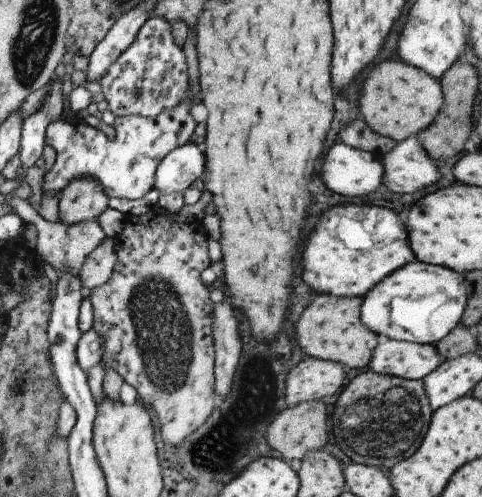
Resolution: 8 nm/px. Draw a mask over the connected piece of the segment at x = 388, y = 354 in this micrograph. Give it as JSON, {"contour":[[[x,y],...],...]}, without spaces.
{"contour":[[[379,336],[370,369],[407,380],[425,379],[444,362],[438,347]]]}

